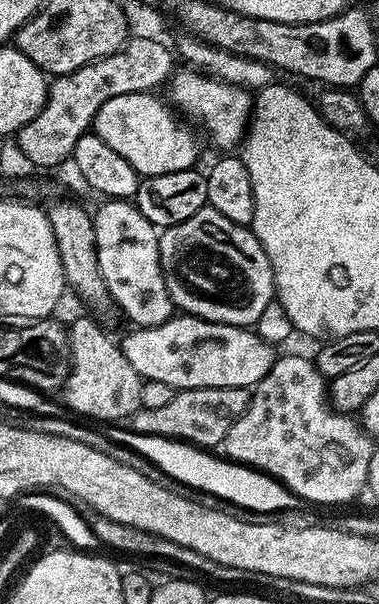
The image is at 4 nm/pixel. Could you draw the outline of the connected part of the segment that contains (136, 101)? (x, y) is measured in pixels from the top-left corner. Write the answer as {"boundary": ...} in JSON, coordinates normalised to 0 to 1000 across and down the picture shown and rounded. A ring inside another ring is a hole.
{"boundary":[[[404,152],[306,157],[296,164],[285,164],[285,171],[274,171],[274,177],[264,177],[264,184],[253,184],[253,197],[243,209],[248,222],[264,230],[274,230],[274,237],[285,237],[285,243],[296,243],[296,250],[311,252],[322,262],[338,263],[338,270],[348,270],[367,295],[509,280],[525,272],[520,268],[522,233],[512,228],[515,215],[488,199],[475,197],[472,189],[430,162],[427,169],[422,162],[406,159],[417,157]]]}

